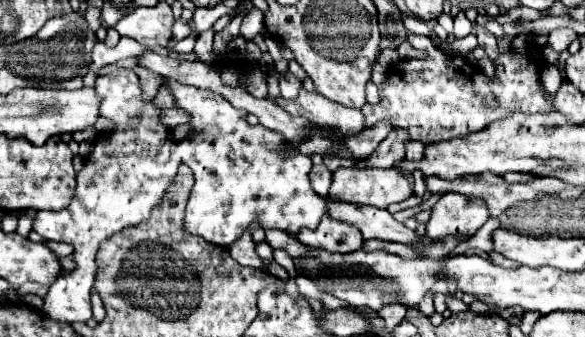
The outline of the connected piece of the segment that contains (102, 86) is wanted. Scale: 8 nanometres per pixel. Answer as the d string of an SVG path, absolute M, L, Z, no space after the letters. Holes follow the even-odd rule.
M117 69L109 75L99 75L95 81L95 93L101 97L99 113L115 123L115 129L107 135L99 135L95 139L95 147L91 155L85 159L83 169L77 173L77 193L73 203L65 211L37 211L33 221L33 231L37 231L43 239L61 241L73 245L73 261L75 269L61 271L55 283L49 287L45 297L45 315L55 321L89 321L91 319L91 303L89 295L93 289L93 275L97 271L95 253L103 239L115 235L117 231L137 225L151 217L151 211L163 201L165 191L173 185L179 165L191 167L195 175L195 185L187 201L185 211L185 229L193 235L201 235L207 243L229 247L235 243L241 233L257 219L263 221L263 229L283 229L297 233L301 227L313 229L319 225L321 217L325 215L325 199L321 199L309 185L307 173L311 171L313 163L311 157L297 151L297 147L285 147L285 137L274 131L265 129L261 124L249 125L247 115L239 117L239 109L235 109L225 97L209 91L197 89L191 85L181 85L177 81L163 81L161 87L167 87L173 93L175 109L189 113L189 125L193 127L191 137L185 141L175 141L171 129L161 125L163 107L155 107L153 101L145 101L141 95L141 81L131 69ZM131 121L139 121L137 127L129 127Z

